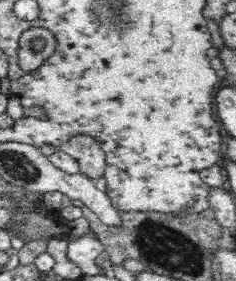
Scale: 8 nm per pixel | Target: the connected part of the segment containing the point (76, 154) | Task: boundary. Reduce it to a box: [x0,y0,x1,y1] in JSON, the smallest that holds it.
[59,136,105,180]

